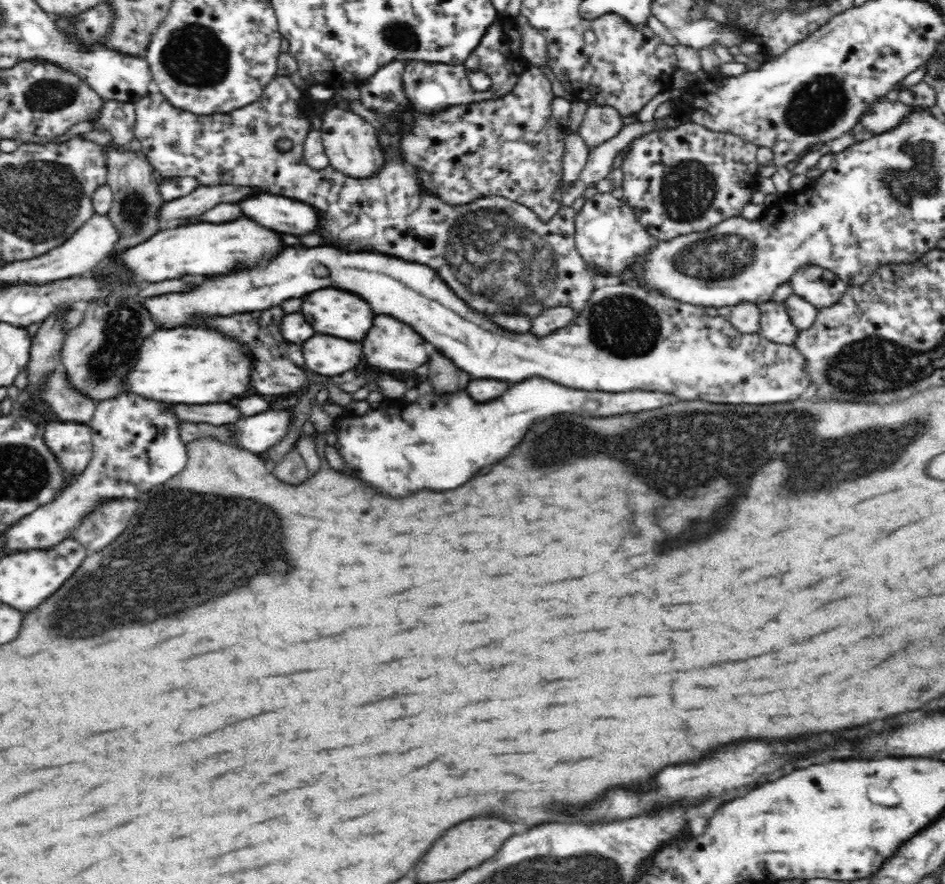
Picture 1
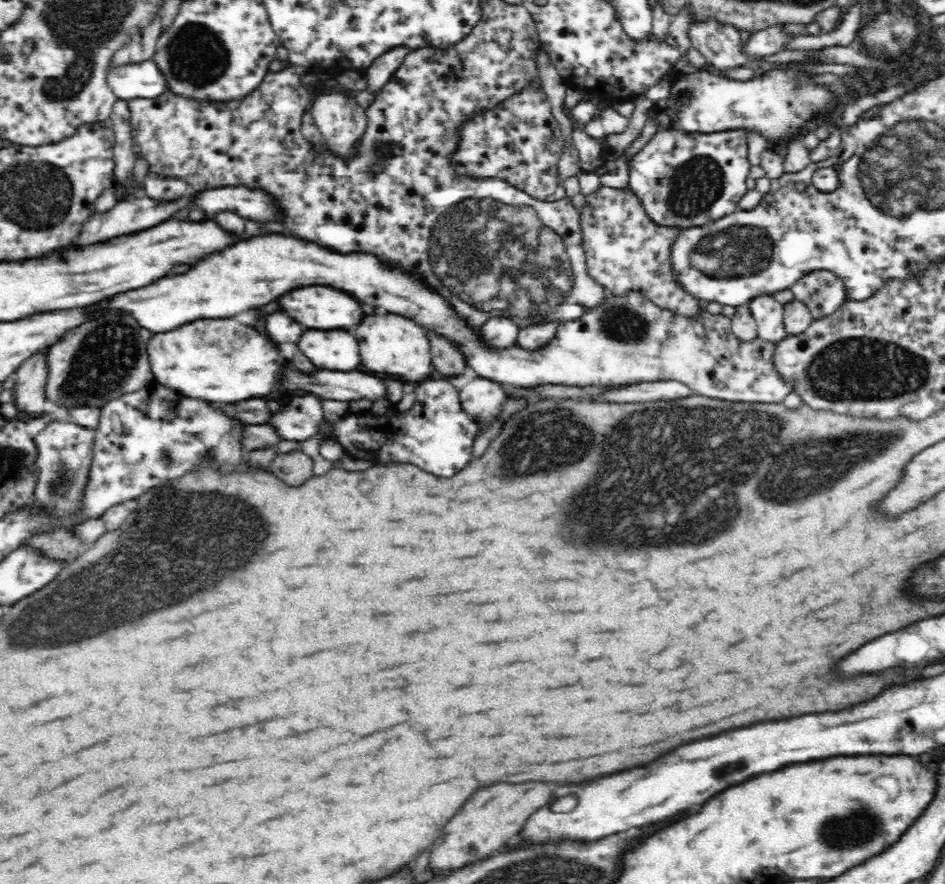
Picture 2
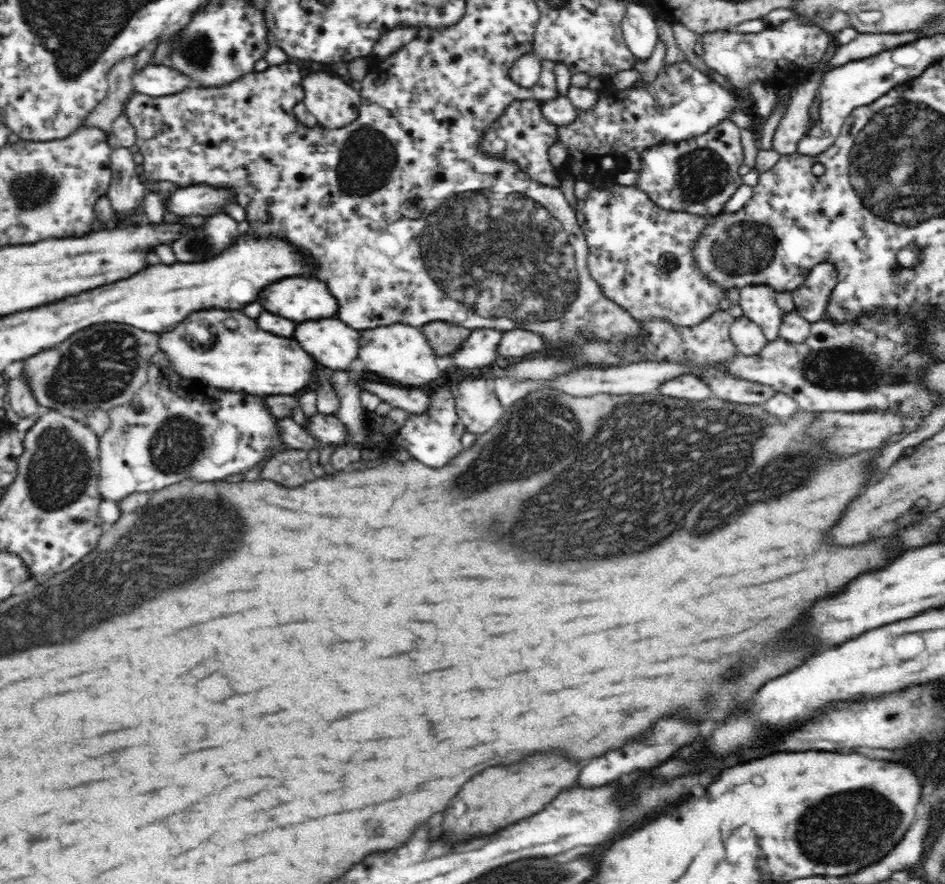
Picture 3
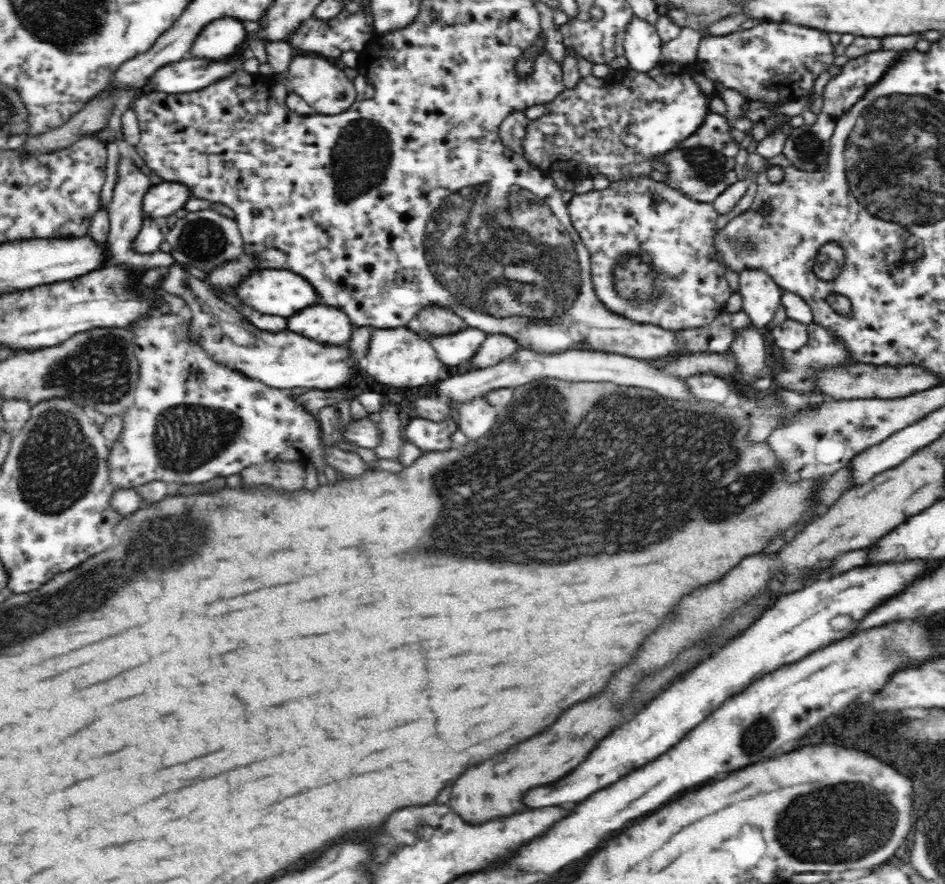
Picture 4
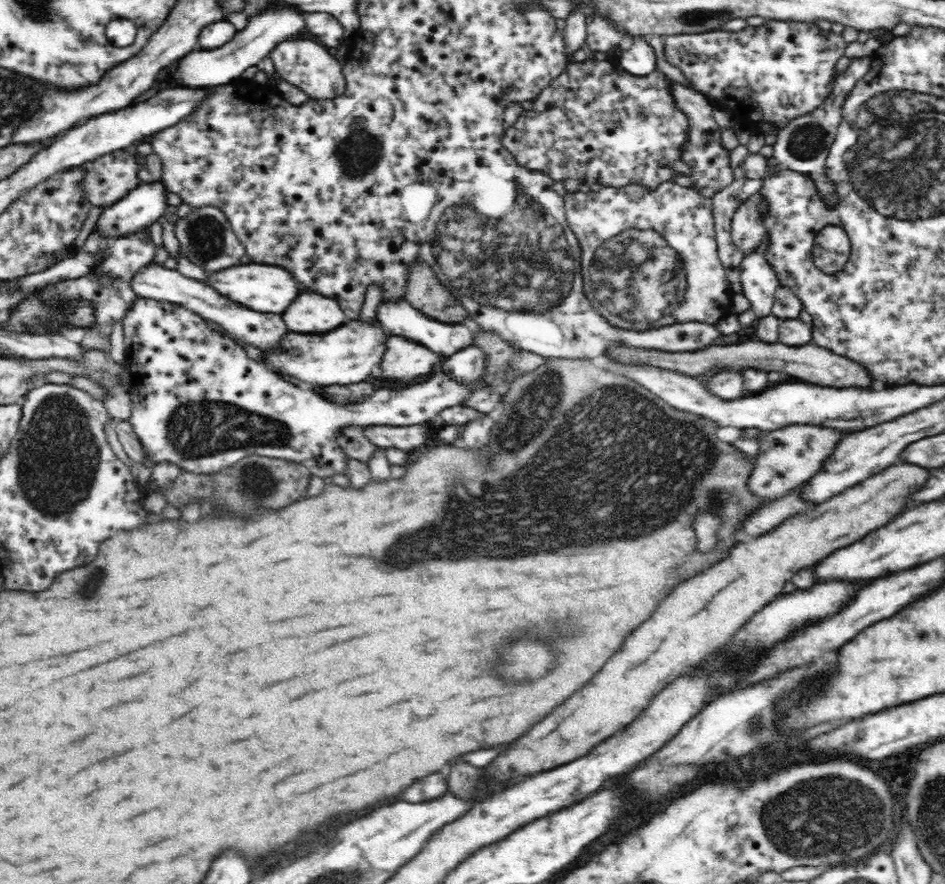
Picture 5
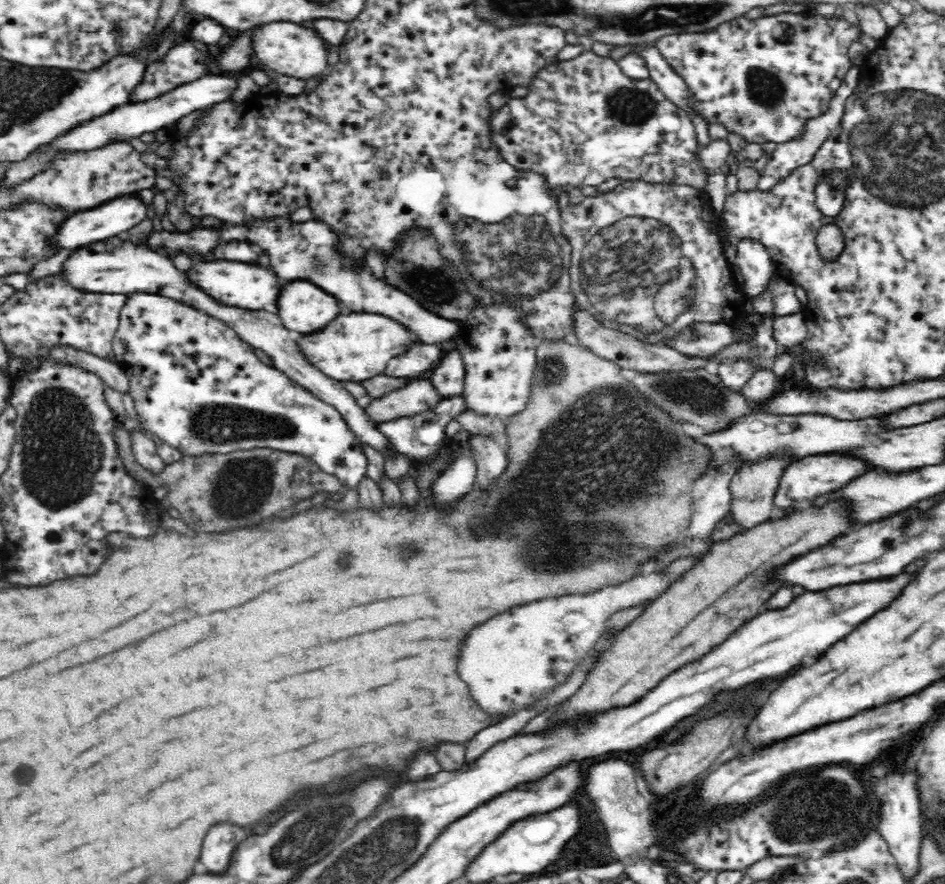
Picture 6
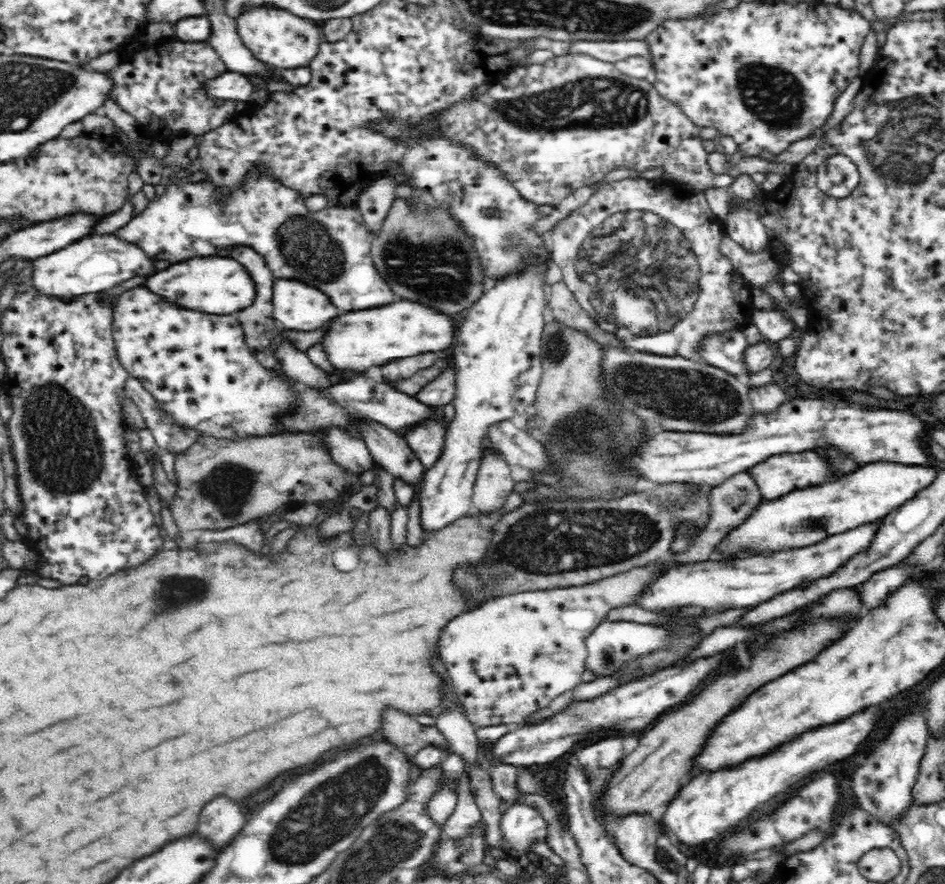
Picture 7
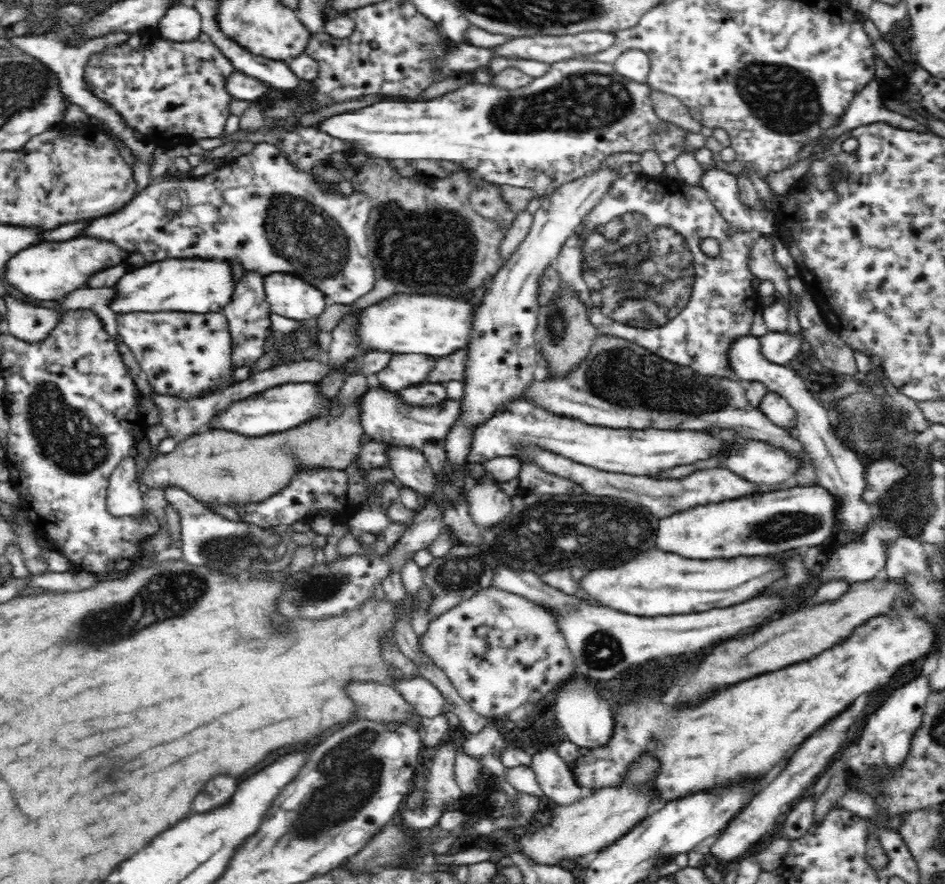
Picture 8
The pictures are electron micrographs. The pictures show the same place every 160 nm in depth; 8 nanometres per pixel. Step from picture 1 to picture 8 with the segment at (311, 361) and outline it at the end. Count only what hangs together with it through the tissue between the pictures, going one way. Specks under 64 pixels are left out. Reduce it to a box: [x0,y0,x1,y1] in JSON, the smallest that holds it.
[263,272,326,320]

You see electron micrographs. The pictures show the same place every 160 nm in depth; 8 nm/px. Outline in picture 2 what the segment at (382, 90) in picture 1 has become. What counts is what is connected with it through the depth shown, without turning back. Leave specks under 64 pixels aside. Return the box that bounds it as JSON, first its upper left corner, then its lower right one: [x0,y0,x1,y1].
[366,45,409,94]

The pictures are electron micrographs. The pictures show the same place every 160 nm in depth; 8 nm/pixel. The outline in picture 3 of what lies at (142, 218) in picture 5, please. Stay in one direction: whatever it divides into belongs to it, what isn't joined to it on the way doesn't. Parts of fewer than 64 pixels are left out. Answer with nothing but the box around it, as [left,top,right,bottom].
[166,184,234,216]

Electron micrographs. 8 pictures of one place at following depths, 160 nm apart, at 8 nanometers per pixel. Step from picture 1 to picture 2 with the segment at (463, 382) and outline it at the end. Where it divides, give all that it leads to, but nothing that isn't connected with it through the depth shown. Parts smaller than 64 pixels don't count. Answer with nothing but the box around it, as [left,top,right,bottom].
[425,329,466,374]

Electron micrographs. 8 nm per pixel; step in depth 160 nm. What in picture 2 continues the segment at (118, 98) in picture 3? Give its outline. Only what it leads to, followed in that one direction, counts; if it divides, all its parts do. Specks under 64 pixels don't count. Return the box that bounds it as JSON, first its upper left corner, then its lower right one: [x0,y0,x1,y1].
[110,14,161,69]

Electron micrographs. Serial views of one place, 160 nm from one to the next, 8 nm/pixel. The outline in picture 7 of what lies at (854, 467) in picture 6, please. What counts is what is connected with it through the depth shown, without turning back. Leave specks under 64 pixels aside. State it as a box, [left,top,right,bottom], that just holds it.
[746,450,832,500]

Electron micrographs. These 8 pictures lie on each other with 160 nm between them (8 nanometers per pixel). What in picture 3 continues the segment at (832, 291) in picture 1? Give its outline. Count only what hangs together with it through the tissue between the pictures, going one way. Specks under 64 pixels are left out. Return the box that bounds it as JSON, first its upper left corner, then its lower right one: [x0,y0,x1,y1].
[790,261,838,323]

